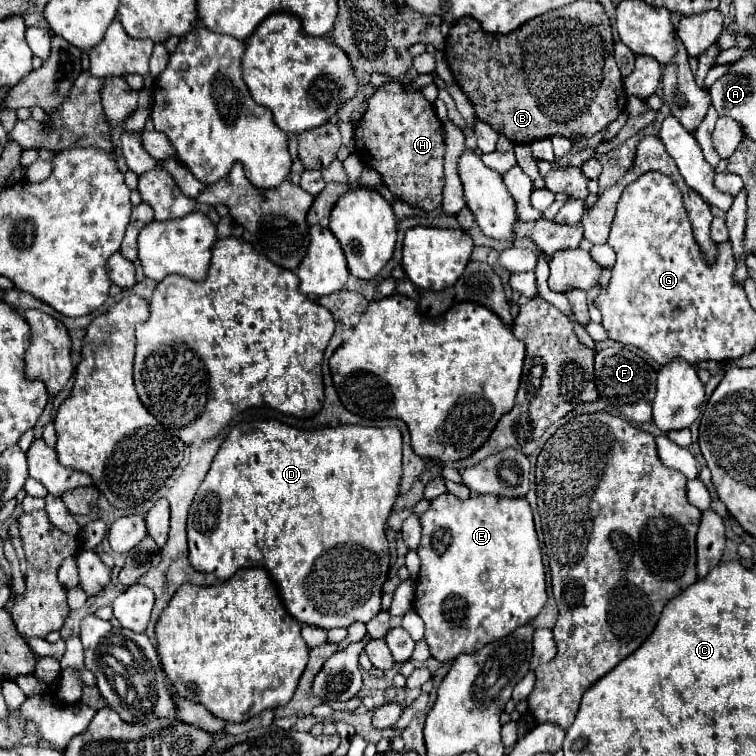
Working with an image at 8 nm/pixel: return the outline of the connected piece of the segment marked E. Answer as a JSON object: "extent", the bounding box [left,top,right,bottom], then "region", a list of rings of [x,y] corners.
{"extent":[414,492,548,662],"region":[[[446,492],[438,498],[432,500],[430,508],[422,514],[422,542],[418,546],[418,556],[422,560],[420,566],[420,576],[416,582],[416,596],[414,596],[414,610],[418,612],[418,616],[424,620],[426,624],[426,642],[430,646],[430,652],[436,660],[444,662],[444,660],[454,660],[460,654],[474,654],[478,652],[482,646],[508,636],[510,632],[514,632],[518,626],[530,624],[540,610],[544,608],[548,594],[546,594],[546,582],[544,582],[544,564],[542,564],[542,552],[540,552],[540,542],[534,530],[534,518],[532,518],[532,508],[524,498],[496,498],[490,494],[480,494],[480,496],[472,496],[468,500],[458,500],[454,494]]]}

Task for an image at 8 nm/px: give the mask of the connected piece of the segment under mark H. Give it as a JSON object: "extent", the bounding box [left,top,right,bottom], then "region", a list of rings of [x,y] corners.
{"extent":[354,82,444,212],"region":[[[386,82],[370,98],[368,110],[354,130],[356,156],[366,168],[374,168],[384,186],[404,202],[426,212],[442,204],[444,190],[444,130],[434,106],[420,90],[404,92],[402,84]]]}

